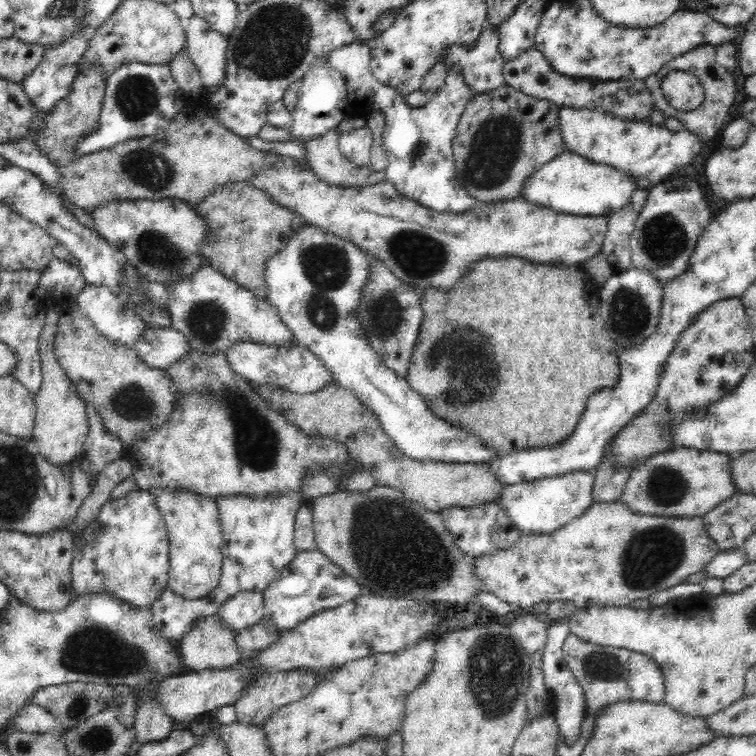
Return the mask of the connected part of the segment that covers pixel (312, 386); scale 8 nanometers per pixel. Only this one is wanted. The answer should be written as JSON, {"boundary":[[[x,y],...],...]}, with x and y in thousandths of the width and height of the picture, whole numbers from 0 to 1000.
{"boundary":[[[315,451],[307,455],[299,466],[299,475],[307,489],[320,501],[337,509],[357,509],[381,515],[398,522],[418,519],[439,507],[439,492],[426,481],[423,475],[405,456],[392,451],[370,454],[369,456],[352,456],[333,454],[333,451]]]}

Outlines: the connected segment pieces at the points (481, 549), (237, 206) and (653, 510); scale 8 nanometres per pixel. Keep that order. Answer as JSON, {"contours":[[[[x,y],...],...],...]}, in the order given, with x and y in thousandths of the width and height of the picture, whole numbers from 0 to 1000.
{"contours":[[[[643,664],[619,672],[595,671],[581,676],[581,679],[585,683],[590,701],[599,709],[603,724],[614,734],[626,738],[675,725],[689,708],[689,702],[683,697],[683,693],[673,688],[669,673],[664,673],[659,665]]],[[[325,239],[286,247],[255,275],[274,299],[274,319],[263,328],[272,348],[352,397],[351,347],[380,321],[388,307],[407,298],[406,294]]],[[[889,593],[864,601],[835,622],[820,663],[836,677],[857,683],[931,684],[948,667],[974,653],[966,623],[966,601]]]]}

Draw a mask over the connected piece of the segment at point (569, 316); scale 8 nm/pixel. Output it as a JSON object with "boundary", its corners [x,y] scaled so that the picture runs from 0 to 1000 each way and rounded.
{"boundary":[[[683,340],[651,341],[651,344],[643,341],[627,347],[624,354],[619,354],[619,360],[593,386],[566,380],[557,385],[556,393],[561,422],[536,501],[548,519],[561,525],[563,537],[577,552],[619,567],[622,573],[635,578],[643,591],[656,594],[660,603],[685,598],[688,594],[731,591],[745,586],[761,570],[759,565],[775,540],[778,526],[788,516],[811,512],[821,497],[819,474],[815,470],[816,455],[807,447],[794,417],[792,380],[769,352],[733,352],[705,348],[696,343],[688,344]]]}

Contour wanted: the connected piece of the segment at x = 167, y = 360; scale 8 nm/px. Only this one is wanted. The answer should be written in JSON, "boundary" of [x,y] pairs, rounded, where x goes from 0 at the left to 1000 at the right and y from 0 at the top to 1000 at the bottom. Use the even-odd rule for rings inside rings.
{"boundary":[[[225,431],[208,437],[193,434],[176,460],[192,483],[214,491],[238,476],[251,463],[251,456],[238,438]]]}

